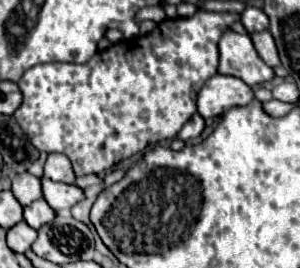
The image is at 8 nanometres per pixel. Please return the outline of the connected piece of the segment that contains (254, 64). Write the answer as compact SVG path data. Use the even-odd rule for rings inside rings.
M227 29L219 39L219 73L243 79L247 85L261 85L273 79L273 69L259 59L251 37Z

